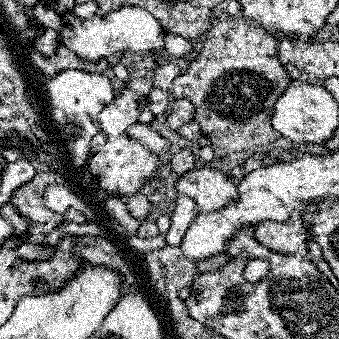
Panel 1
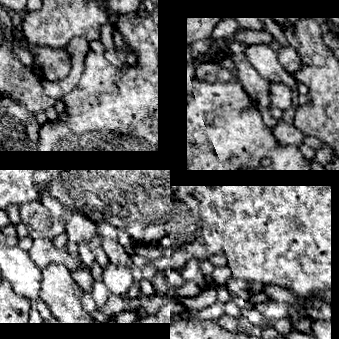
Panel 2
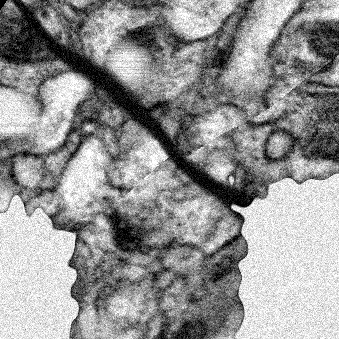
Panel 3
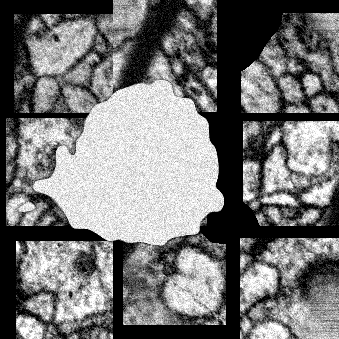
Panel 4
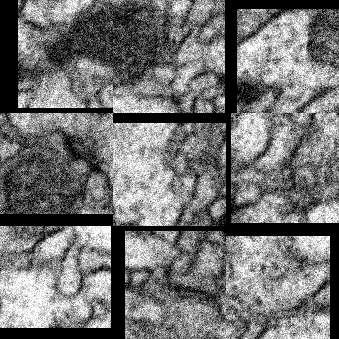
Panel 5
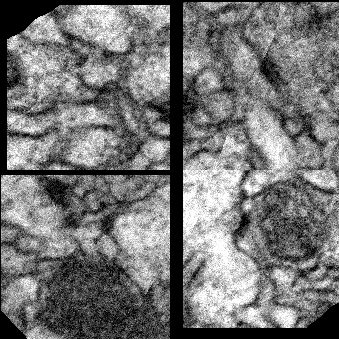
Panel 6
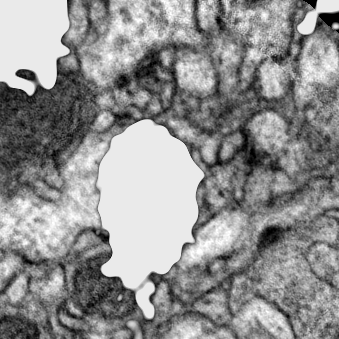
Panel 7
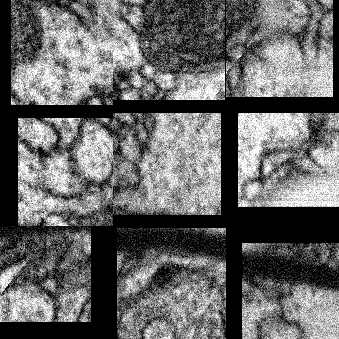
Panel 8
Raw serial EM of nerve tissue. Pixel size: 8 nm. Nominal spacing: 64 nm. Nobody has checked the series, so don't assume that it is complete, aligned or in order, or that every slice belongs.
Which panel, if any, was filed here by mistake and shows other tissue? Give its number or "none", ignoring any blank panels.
2

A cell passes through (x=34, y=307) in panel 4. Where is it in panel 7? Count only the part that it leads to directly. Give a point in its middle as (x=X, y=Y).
(x=283, y=183)

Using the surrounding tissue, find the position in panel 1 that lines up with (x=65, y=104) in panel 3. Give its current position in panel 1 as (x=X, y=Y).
(x=120, y=39)

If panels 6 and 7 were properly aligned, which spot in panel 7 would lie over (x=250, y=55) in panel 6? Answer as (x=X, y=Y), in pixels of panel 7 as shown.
(x=309, y=220)

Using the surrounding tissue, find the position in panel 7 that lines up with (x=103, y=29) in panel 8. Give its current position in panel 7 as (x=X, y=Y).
(x=97, y=24)

